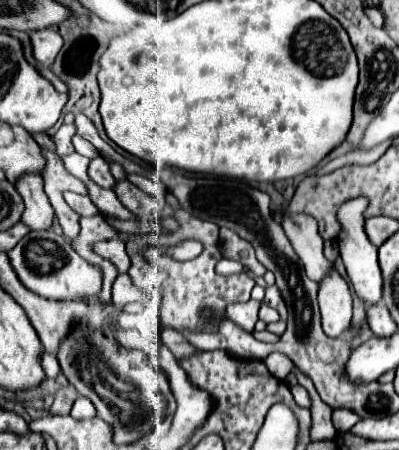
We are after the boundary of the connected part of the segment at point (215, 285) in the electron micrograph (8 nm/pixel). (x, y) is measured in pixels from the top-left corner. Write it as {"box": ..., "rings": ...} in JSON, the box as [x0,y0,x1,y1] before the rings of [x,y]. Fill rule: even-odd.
{"box":[124,210,254,330],"rings":[[[176,210],[174,218],[180,224],[180,228],[176,232],[168,232],[168,240],[160,242],[160,244],[170,246],[174,242],[182,242],[182,240],[190,238],[190,240],[202,242],[206,246],[204,252],[198,258],[194,258],[194,262],[161,261],[158,265],[148,263],[142,258],[141,250],[147,245],[147,240],[152,240],[152,236],[138,234],[138,236],[126,242],[126,252],[128,252],[132,264],[130,264],[130,270],[124,274],[130,274],[132,284],[140,290],[140,294],[144,298],[140,302],[130,302],[130,304],[136,303],[136,306],[139,306],[142,311],[144,308],[144,312],[147,312],[148,315],[150,315],[151,310],[159,310],[162,314],[162,324],[164,326],[170,326],[174,330],[184,330],[184,328],[200,326],[202,318],[198,318],[198,316],[206,308],[214,308],[214,310],[218,310],[218,314],[222,314],[226,310],[226,304],[248,300],[250,292],[254,288],[254,280],[246,272],[232,274],[232,276],[216,274],[214,266],[222,258],[222,254],[218,250],[218,226],[216,224],[194,218],[186,210]],[[162,270],[165,274],[162,274]]]}

